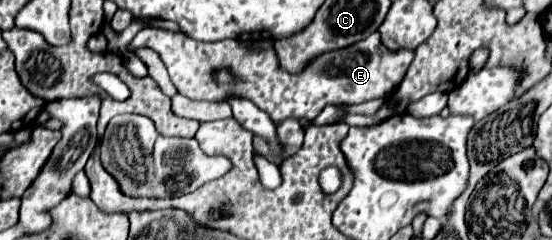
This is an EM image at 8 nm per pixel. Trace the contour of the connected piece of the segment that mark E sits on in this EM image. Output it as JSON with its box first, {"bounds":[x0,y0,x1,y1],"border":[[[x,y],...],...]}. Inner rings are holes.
{"bounds":[127,29,415,123],"border":[[[143,29],[139,31],[133,41],[129,43],[127,51],[133,53],[141,47],[149,47],[153,49],[161,61],[165,63],[169,77],[173,81],[173,85],[177,87],[177,91],[193,101],[229,101],[231,97],[241,97],[241,99],[249,99],[251,103],[255,103],[261,111],[265,111],[275,123],[287,119],[287,117],[295,117],[295,119],[307,119],[313,121],[325,105],[357,105],[357,103],[365,103],[371,99],[387,99],[391,97],[399,83],[403,81],[403,75],[409,67],[409,63],[413,61],[415,53],[413,51],[387,51],[381,45],[379,33],[375,31],[373,35],[369,35],[367,39],[353,43],[345,49],[339,51],[329,51],[329,53],[321,53],[317,55],[311,63],[307,63],[307,67],[301,73],[287,73],[279,67],[279,59],[273,47],[267,49],[251,49],[249,41],[241,41],[241,39],[223,39],[219,43],[199,43],[183,33],[175,33],[175,31],[163,31],[163,29]],[[227,69],[235,83],[221,83],[215,75],[217,71]]]}

